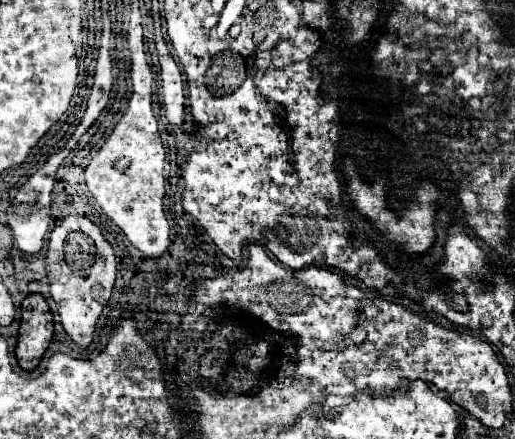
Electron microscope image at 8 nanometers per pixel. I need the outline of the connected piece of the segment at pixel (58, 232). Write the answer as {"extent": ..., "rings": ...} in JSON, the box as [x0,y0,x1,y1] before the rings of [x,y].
{"extent":[46,216,116,348],"rings":[[[66,216],[56,222],[50,240],[46,270],[50,276],[50,296],[58,304],[60,324],[74,344],[86,348],[92,342],[96,322],[110,302],[116,280],[116,258],[100,228],[86,216]]]}

